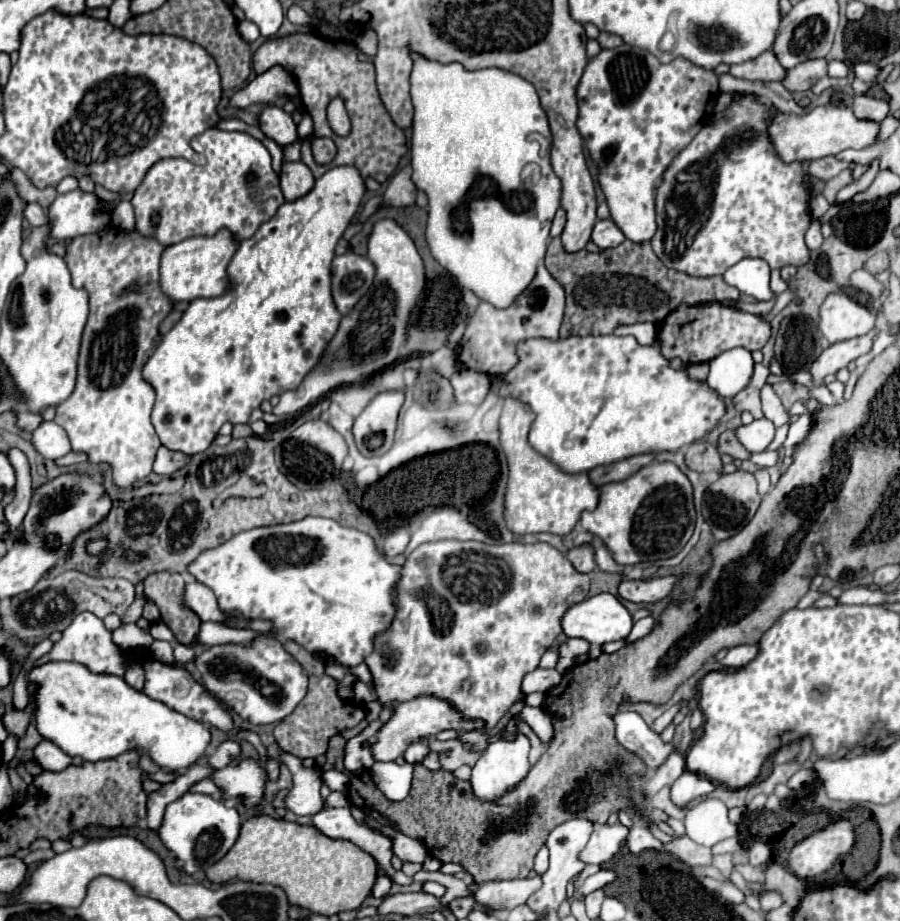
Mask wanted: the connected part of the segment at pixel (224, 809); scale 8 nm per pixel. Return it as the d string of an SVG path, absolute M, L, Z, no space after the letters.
M186 792L184 796L166 806L158 836L162 838L164 846L174 850L176 858L184 862L184 872L194 874L198 870L208 870L212 864L222 860L228 854L228 850L236 844L238 832L240 818L234 806L216 800L208 794Z

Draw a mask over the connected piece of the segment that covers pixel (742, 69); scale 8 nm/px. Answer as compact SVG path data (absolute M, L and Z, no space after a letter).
M764 52L756 60L734 64L730 66L730 74L734 78L762 80L762 82L782 82L786 78L786 70L774 58L774 52Z

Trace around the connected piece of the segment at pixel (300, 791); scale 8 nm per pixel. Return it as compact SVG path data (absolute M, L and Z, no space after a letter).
M282 754L282 758L284 758L284 763L288 766L293 779L292 790L284 798L286 808L300 816L316 814L322 808L320 770L318 768L302 768L300 758L294 758L290 754Z

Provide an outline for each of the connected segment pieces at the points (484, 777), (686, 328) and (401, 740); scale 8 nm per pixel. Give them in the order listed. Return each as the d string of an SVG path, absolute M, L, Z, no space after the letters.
M516 732L512 740L498 738L496 742L488 744L488 748L482 752L480 760L472 768L470 784L472 784L474 796L490 802L490 800L496 800L502 794L506 794L510 788L514 788L526 776L526 772L530 770L528 754L530 754L530 740L522 732Z
M708 302L702 306L680 306L674 312L668 314L668 318L660 324L658 328L658 342L662 348L662 354L670 360L670 358L680 358L684 364L698 364L698 362L710 362L712 358L716 358L718 354L732 350L732 348L746 348L746 350L760 350L770 338L770 324L764 322L762 318L754 316L754 314L746 314L740 312L732 306L724 306L718 302Z
M422 696L422 698L414 698L410 702L402 702L396 706L394 714L382 724L382 728L370 742L370 752L372 752L374 760L378 760L378 762L392 762L398 756L402 756L412 742L418 742L424 738L434 738L440 730L446 730L446 728L482 730L482 726L484 726L484 722L462 722L460 716L456 712L452 712L450 704L444 700L434 698L434 696Z

